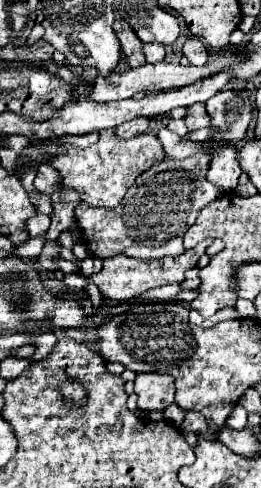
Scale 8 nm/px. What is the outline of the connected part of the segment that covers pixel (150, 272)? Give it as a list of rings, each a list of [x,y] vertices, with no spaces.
[[[204,241],[204,243],[198,243],[196,247],[184,251],[180,257],[164,257],[164,259],[154,259],[154,261],[142,261],[142,259],[134,259],[134,257],[120,253],[120,255],[104,259],[102,269],[98,273],[90,275],[90,279],[96,283],[102,297],[106,297],[106,299],[116,299],[116,301],[132,299],[132,297],[146,293],[148,289],[162,287],[162,285],[176,283],[176,281],[184,281],[184,273],[198,263],[198,259],[206,253],[208,245],[210,245],[210,241]]]

